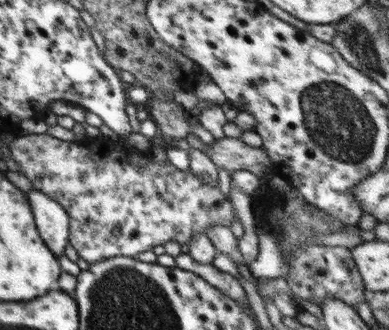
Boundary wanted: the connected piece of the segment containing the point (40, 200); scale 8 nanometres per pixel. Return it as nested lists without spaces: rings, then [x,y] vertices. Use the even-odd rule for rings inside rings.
[[[38,189],[28,192],[28,200],[42,240],[48,244],[50,250],[54,250],[56,256],[64,255],[69,243],[68,213],[59,202]]]

